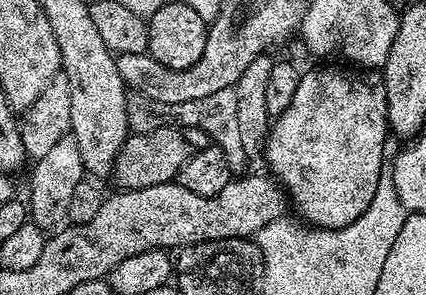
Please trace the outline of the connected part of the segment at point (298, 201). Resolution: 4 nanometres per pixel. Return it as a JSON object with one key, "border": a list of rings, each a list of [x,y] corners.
{"border":[[[311,69],[308,73],[304,72],[300,76],[297,83],[297,92],[293,95],[289,107],[285,107],[285,111],[279,117],[274,118],[270,133],[267,136],[265,158],[267,157],[268,167],[266,166],[266,168],[269,170],[270,176],[274,177],[283,186],[290,208],[292,210],[296,209],[300,213],[298,216],[306,224],[316,229],[340,229],[349,223],[353,223],[353,219],[361,216],[365,207],[369,207],[369,203],[373,203],[373,195],[377,191],[379,180],[385,171],[383,152],[387,149],[389,126],[387,123],[387,96],[383,90],[383,82],[375,75],[364,75],[359,71],[351,72],[355,73],[342,73],[339,69]]]}

